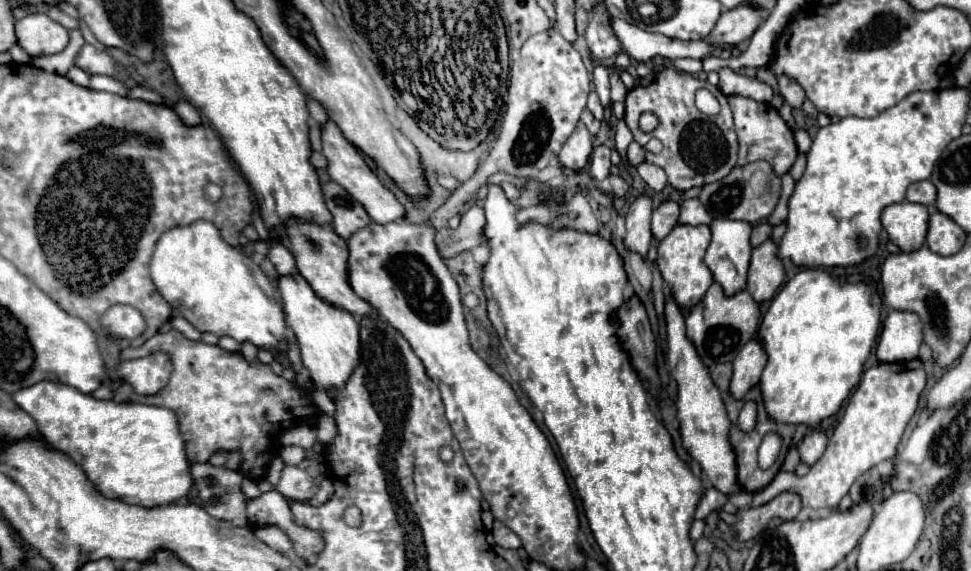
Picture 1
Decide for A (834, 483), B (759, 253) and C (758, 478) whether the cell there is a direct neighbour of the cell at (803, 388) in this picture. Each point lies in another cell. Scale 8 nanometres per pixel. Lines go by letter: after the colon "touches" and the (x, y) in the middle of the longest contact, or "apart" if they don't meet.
A: touches (851, 392)
B: touches (779, 289)
C: touches (768, 414)

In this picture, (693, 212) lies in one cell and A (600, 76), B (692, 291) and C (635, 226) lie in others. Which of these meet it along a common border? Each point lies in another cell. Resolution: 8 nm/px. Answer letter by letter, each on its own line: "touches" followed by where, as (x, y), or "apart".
A: apart
B: touches (692, 225)
C: apart

